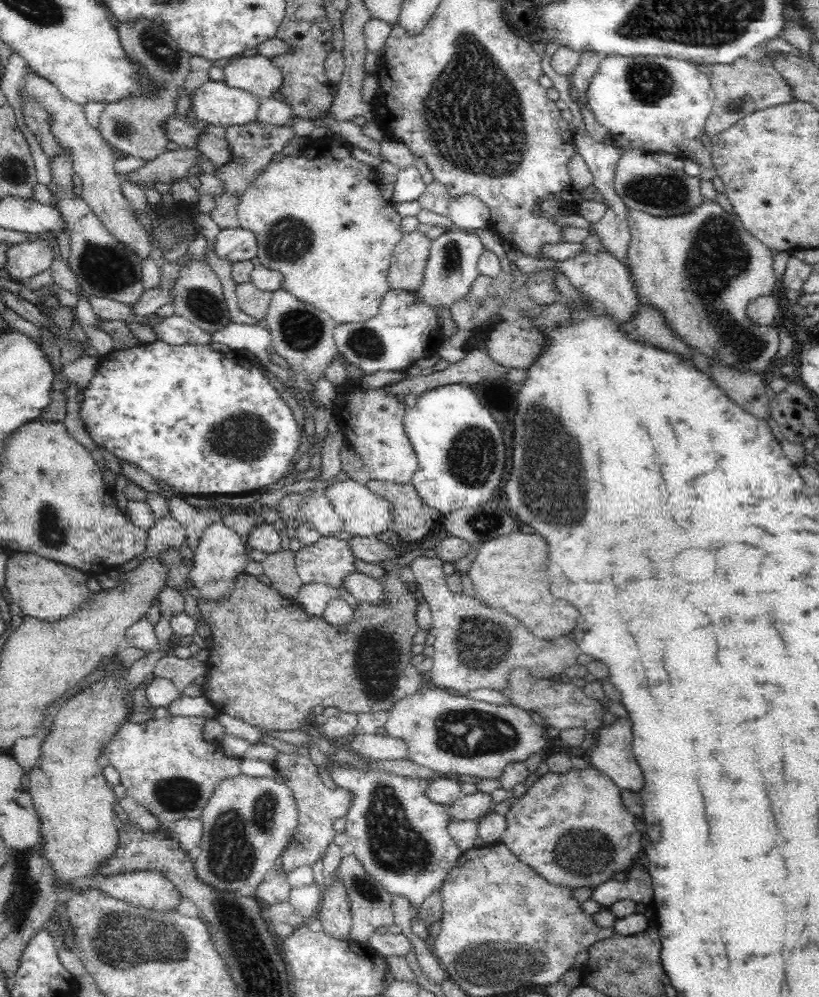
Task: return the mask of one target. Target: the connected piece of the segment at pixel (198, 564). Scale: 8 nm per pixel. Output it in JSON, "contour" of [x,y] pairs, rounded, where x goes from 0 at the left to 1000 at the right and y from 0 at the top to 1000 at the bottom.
{"contour":[[[261,524],[249,532],[242,545],[241,552],[237,553],[237,569],[228,580],[232,595],[242,602],[256,601],[259,604],[276,600],[284,591],[288,577],[300,575],[305,563],[300,542],[271,524]]]}

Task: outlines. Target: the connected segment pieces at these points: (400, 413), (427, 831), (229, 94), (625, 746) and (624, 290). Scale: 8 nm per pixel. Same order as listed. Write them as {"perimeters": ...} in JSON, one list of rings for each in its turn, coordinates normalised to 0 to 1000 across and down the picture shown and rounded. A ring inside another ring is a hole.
{"perimeters":[[[[422,383],[410,387],[410,401],[408,409],[404,410],[420,443],[427,445],[441,459],[452,480],[488,485],[502,484],[510,467],[510,458],[493,432],[493,417],[498,410],[493,402],[488,403],[484,396],[469,390],[440,391],[437,387],[427,387]]],[[[402,766],[410,788],[430,793],[432,802],[421,816],[421,835],[440,867],[479,899],[492,899],[512,910],[530,893],[538,893],[548,873],[565,856],[547,835],[549,816],[543,807],[523,802],[520,781],[432,771]]],[[[255,81],[237,91],[233,109],[243,122],[261,126],[297,125],[313,121],[316,99],[308,93]]],[[[753,719],[747,726],[731,730],[728,748],[720,754],[720,766],[740,775],[757,791],[779,795],[788,782],[770,748],[772,724]]],[[[718,229],[718,239],[711,243],[713,251],[694,261],[676,261],[674,259],[647,259],[642,255],[637,255],[635,251],[629,248],[620,248],[615,244],[615,251],[619,259],[629,264],[632,268],[632,273],[629,274],[628,283],[623,290],[639,289],[645,281],[647,274],[663,269],[681,270],[694,278],[698,287],[703,288],[718,301],[722,301],[728,306],[731,306],[734,311],[739,312],[750,323],[764,324],[772,321],[779,313],[780,299],[770,281],[770,275],[767,269],[762,268],[752,258],[747,257],[739,247],[735,247],[730,236],[725,233],[724,229]]]]}

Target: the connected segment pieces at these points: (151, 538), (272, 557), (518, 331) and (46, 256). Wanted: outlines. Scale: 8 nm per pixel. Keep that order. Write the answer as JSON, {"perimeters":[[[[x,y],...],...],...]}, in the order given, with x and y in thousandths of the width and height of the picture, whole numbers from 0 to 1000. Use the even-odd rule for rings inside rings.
{"perimeters":[[[[208,515],[198,522],[189,523],[188,528],[179,532],[179,536],[179,552],[171,560],[193,558],[193,556],[200,555],[201,550],[206,549],[215,549],[220,552],[221,547],[228,542],[226,531]]],[[[360,549],[326,557],[320,562],[322,575],[332,584],[332,589],[347,600],[360,600],[370,584],[360,568]]],[[[639,316],[625,324],[614,321],[603,326],[593,341],[593,353],[618,369],[645,371],[667,345],[669,338],[654,331],[645,316]]],[[[53,240],[13,246],[7,252],[6,270],[13,281],[39,279],[66,263],[62,249]]]]}

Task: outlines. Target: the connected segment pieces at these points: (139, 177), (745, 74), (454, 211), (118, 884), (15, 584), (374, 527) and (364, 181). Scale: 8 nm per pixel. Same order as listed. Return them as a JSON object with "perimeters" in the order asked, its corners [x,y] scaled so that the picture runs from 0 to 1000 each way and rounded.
{"perimeters":[[[[220,148],[208,150],[195,154],[195,156],[177,162],[173,169],[156,173],[155,179],[171,189],[182,187],[195,182],[198,185],[210,184],[212,181],[223,181],[230,176],[230,171],[239,166],[242,160],[247,160],[248,155],[239,149]]],[[[911,56],[902,57],[894,65],[869,65],[869,78],[867,83],[873,92],[869,112],[864,115],[858,126],[858,134],[869,137],[879,131],[893,127],[908,115],[918,114],[924,110],[933,110],[941,106],[950,106],[960,102],[967,102],[966,86],[935,60],[921,61]]],[[[563,195],[549,200],[548,218],[552,225],[574,233],[581,229],[598,228],[598,210],[591,202],[576,195]]],[[[190,872],[151,873],[132,877],[122,885],[122,893],[167,910],[208,913],[217,911],[217,892],[200,876]]],[[[20,555],[10,560],[6,572],[6,590],[22,605],[26,617],[39,617],[53,624],[71,624],[88,616],[112,596],[105,589],[110,578],[85,568],[46,559],[40,555]]],[[[430,480],[422,483],[410,483],[400,488],[399,499],[407,506],[411,516],[421,524],[421,532],[432,539],[453,539],[465,536],[477,530],[480,524],[480,508],[468,497],[455,495],[449,487],[441,487]]],[[[411,134],[376,140],[369,156],[330,161],[315,172],[294,195],[288,211],[292,228],[308,232],[313,238],[317,265],[347,276],[344,291],[400,314],[411,325],[447,323],[459,317],[468,297],[475,292],[473,275],[479,251],[492,238],[487,230],[492,218],[464,195],[464,175],[459,168],[435,160],[431,148]]]]}

